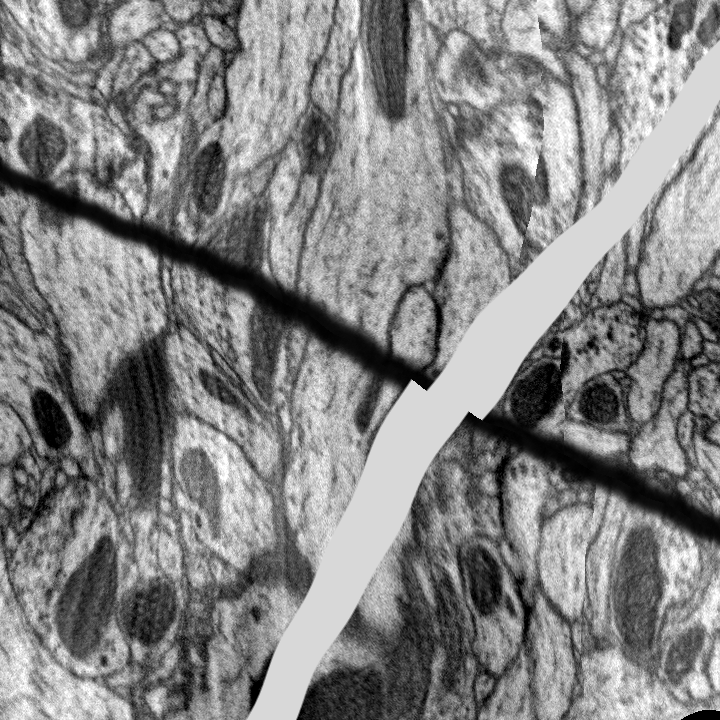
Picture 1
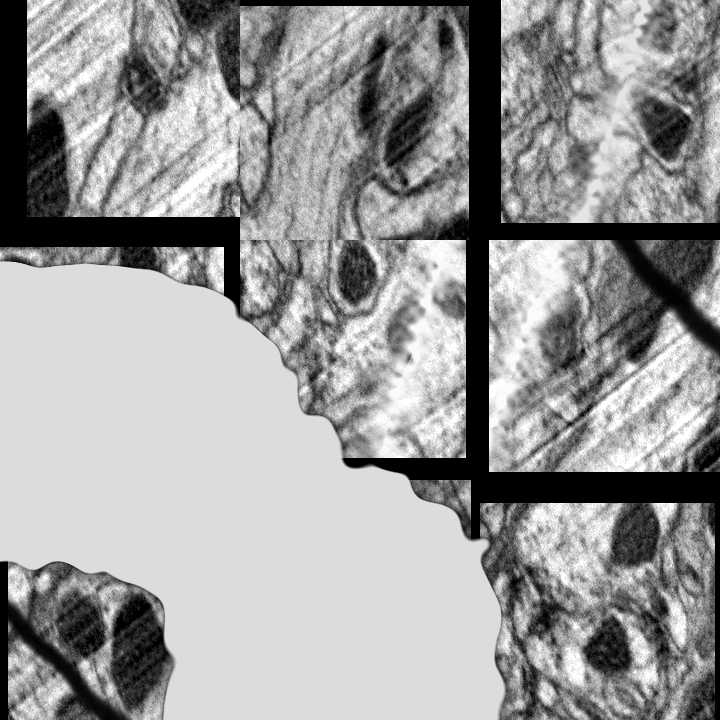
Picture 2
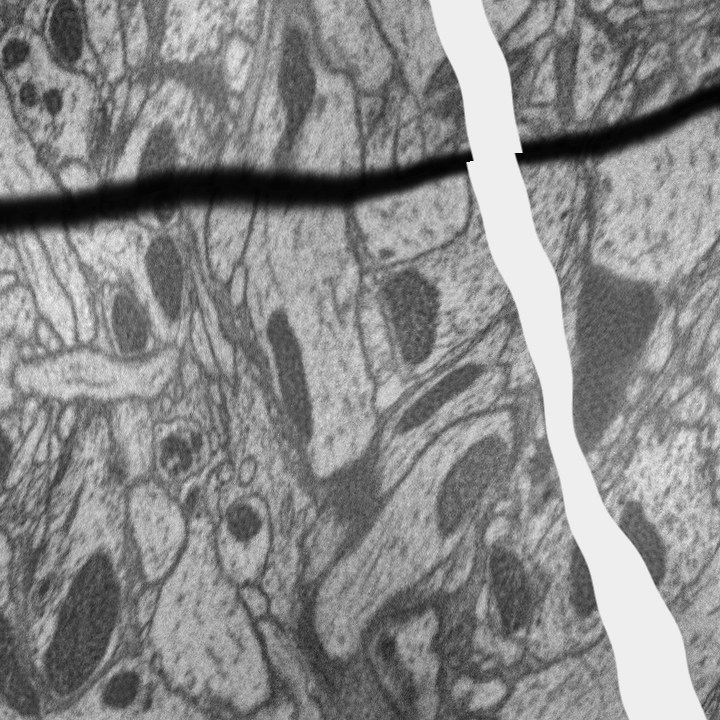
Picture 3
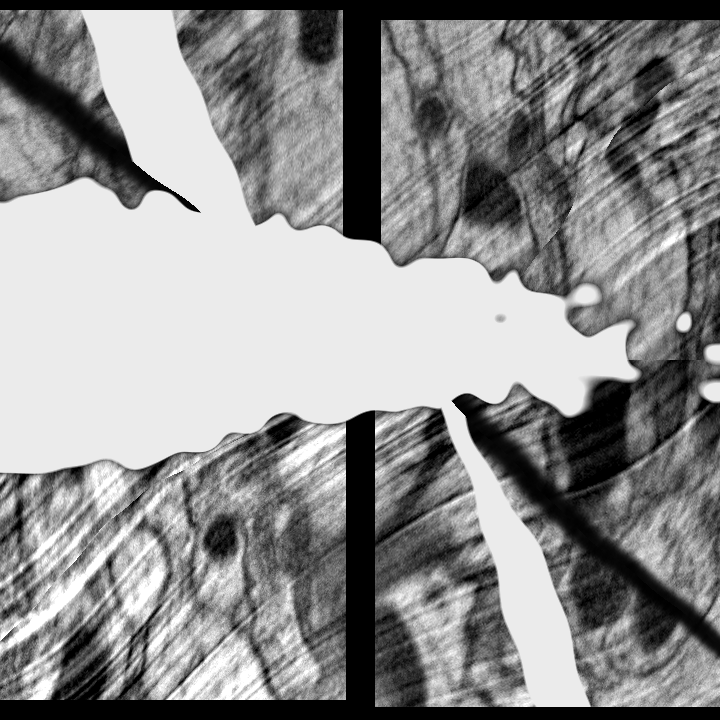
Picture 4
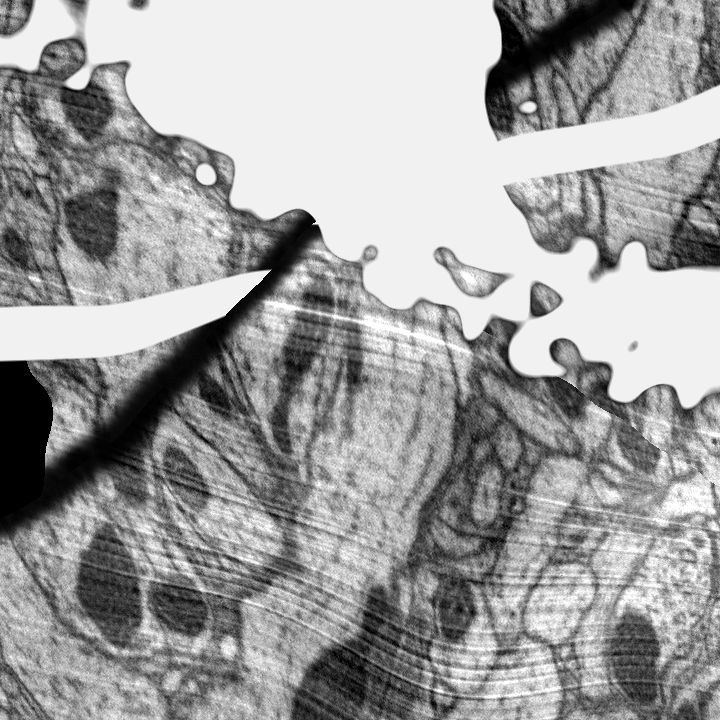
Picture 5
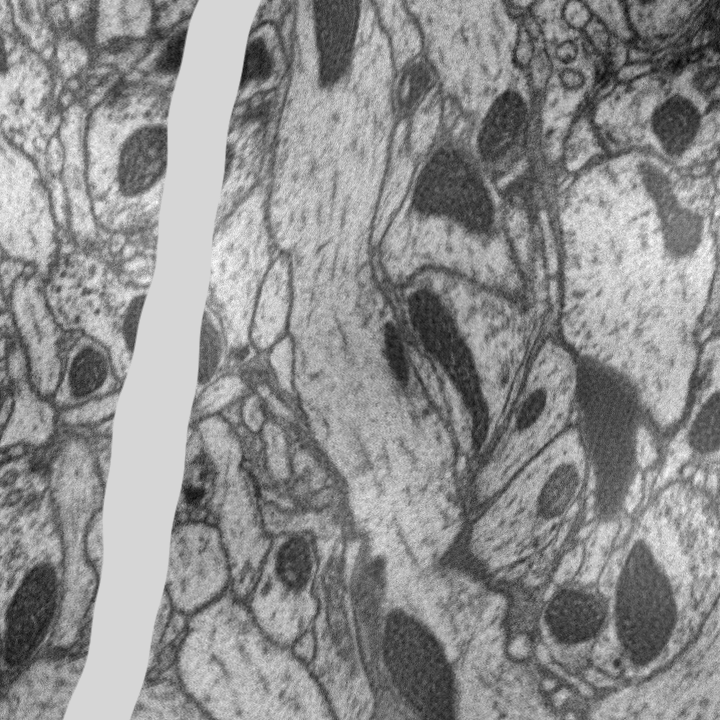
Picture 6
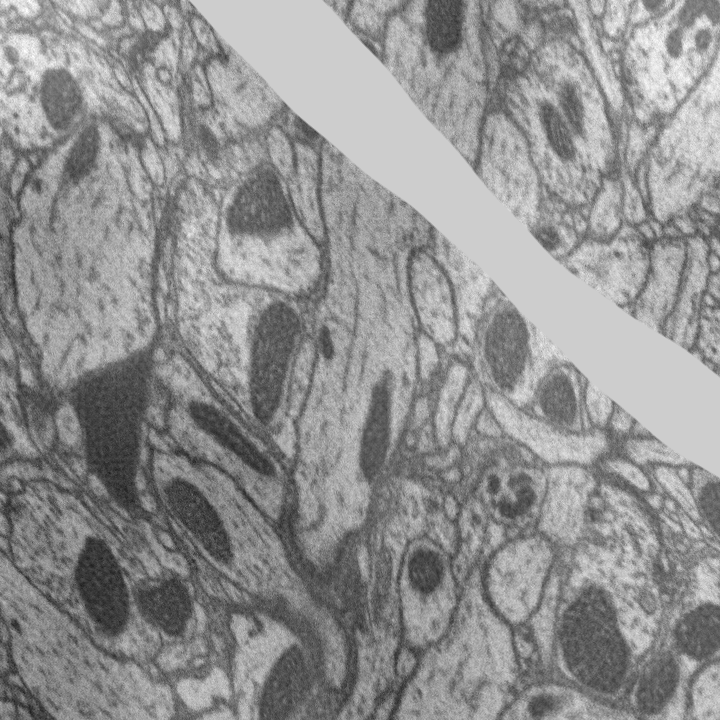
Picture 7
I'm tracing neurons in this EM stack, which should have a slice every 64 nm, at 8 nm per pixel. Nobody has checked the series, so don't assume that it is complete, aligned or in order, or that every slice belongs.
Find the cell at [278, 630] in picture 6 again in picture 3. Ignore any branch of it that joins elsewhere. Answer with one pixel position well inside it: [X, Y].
[242, 535]

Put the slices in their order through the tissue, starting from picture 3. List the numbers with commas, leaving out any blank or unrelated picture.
3, 7, 4, 1, 6, 5, 2

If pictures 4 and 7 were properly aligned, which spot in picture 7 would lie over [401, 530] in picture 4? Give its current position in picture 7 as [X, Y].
[296, 586]

